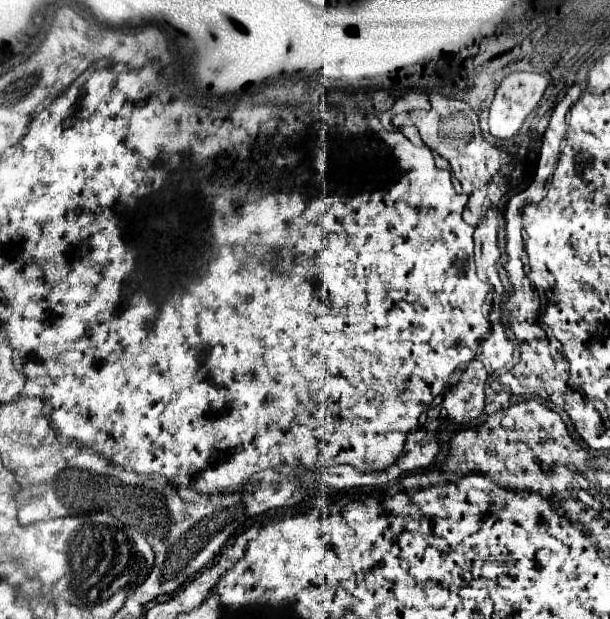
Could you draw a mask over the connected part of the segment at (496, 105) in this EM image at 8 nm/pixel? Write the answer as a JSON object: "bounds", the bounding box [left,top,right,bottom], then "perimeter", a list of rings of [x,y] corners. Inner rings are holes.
{"bounds":[489,72,549,138],"perimeter":[[[533,72],[509,74],[497,88],[489,110],[489,130],[495,138],[511,138],[539,104],[549,80]]]}

